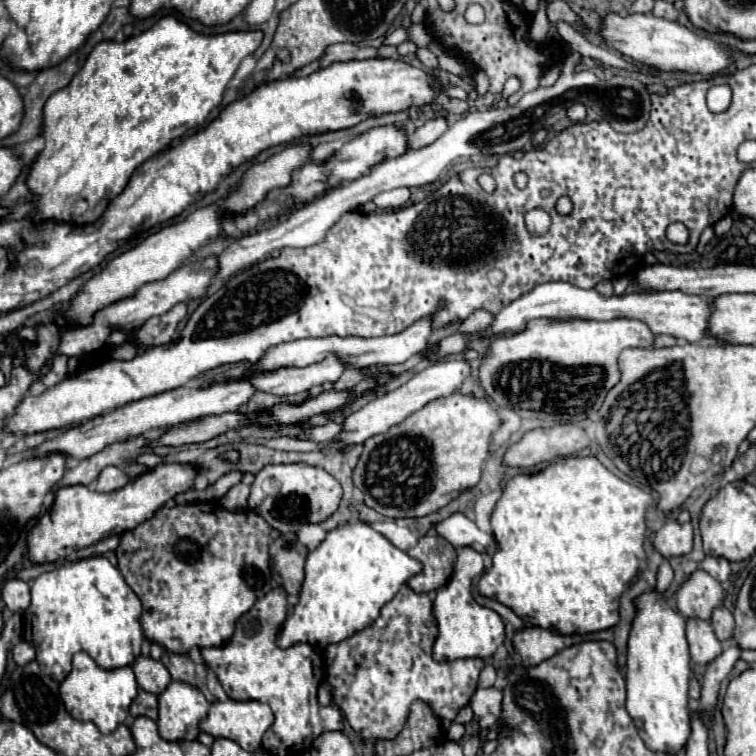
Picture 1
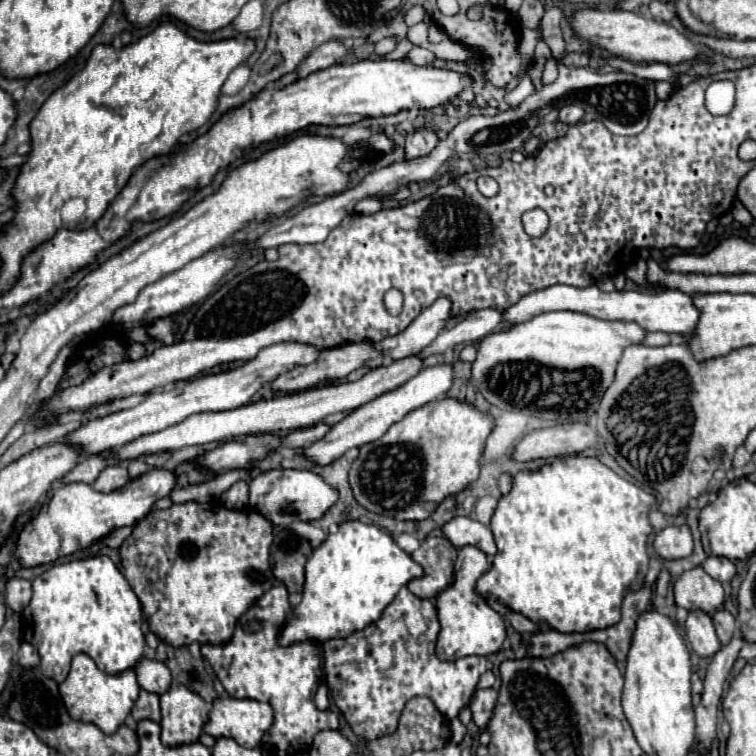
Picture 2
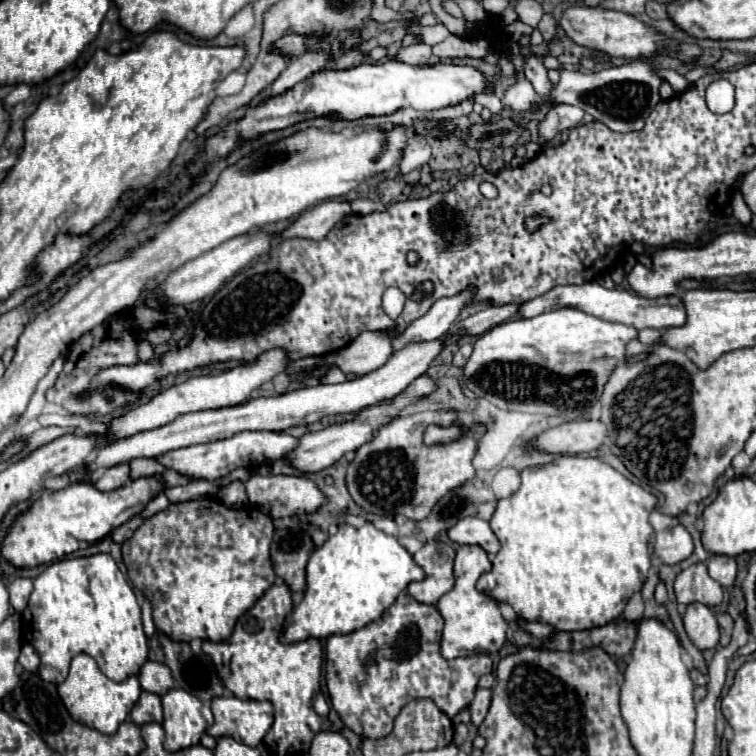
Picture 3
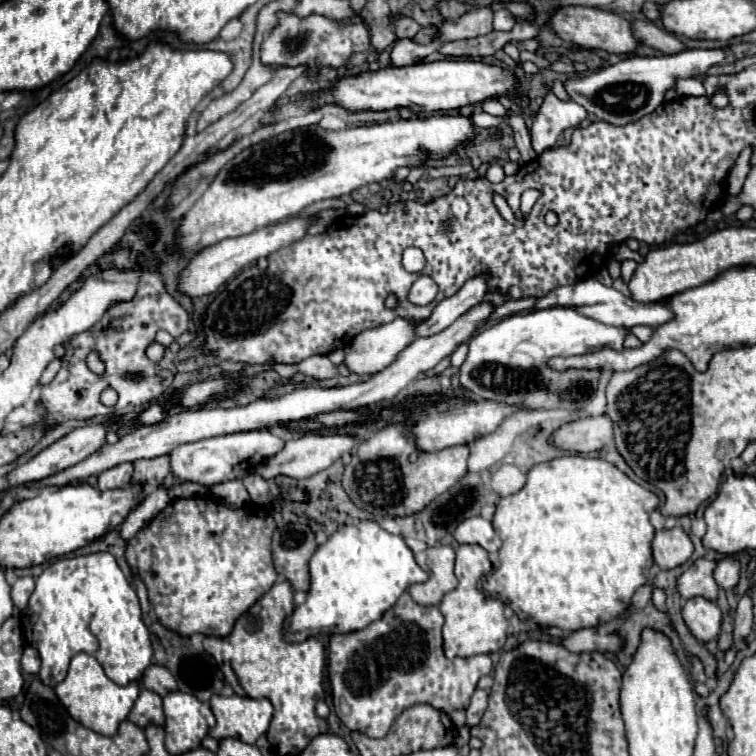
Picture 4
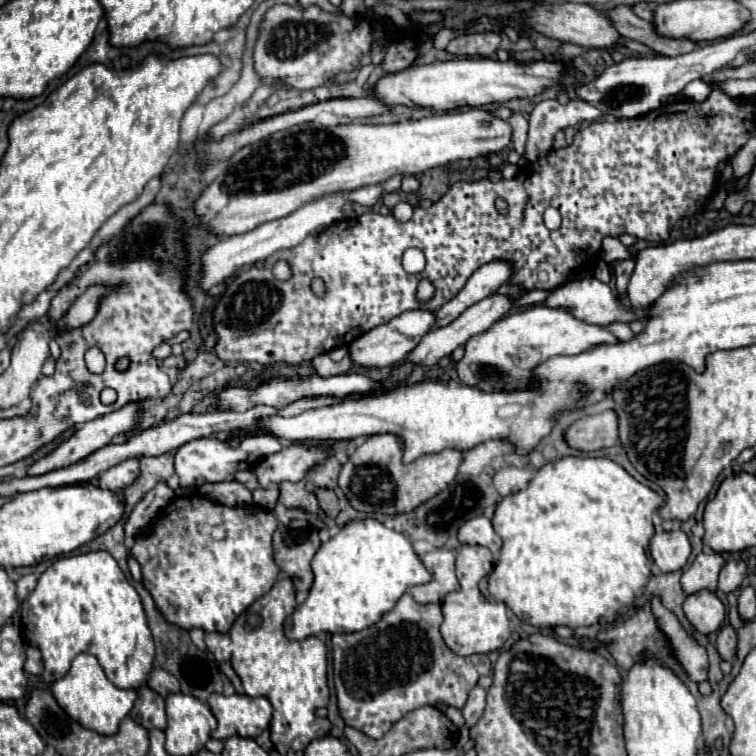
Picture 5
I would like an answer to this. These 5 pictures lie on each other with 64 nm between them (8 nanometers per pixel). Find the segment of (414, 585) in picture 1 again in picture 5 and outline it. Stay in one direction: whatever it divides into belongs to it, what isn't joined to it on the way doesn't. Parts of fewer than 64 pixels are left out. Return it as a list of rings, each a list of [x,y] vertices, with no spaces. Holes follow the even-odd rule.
[[[436,548],[428,554],[422,554],[420,560],[424,568],[432,574],[432,580],[410,588],[410,594],[418,604],[440,604],[448,592],[458,590],[452,550]]]

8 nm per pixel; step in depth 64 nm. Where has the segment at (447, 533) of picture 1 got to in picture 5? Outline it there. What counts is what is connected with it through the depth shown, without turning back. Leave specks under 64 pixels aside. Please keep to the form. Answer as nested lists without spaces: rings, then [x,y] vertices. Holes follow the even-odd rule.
[[[476,516],[468,522],[464,522],[458,530],[458,540],[462,544],[480,544],[494,554],[498,554],[502,548],[502,540],[494,532],[492,522],[486,516]]]

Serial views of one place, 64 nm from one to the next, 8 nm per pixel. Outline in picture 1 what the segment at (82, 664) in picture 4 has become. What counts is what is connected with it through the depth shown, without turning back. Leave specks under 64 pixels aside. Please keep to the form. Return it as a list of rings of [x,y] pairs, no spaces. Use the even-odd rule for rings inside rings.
[[[78,652],[74,656],[72,672],[60,684],[60,698],[68,708],[70,716],[74,720],[94,722],[104,734],[116,730],[116,726],[120,726],[126,720],[128,708],[136,698],[136,694],[138,694],[138,684],[130,666],[104,670],[86,652]]]

